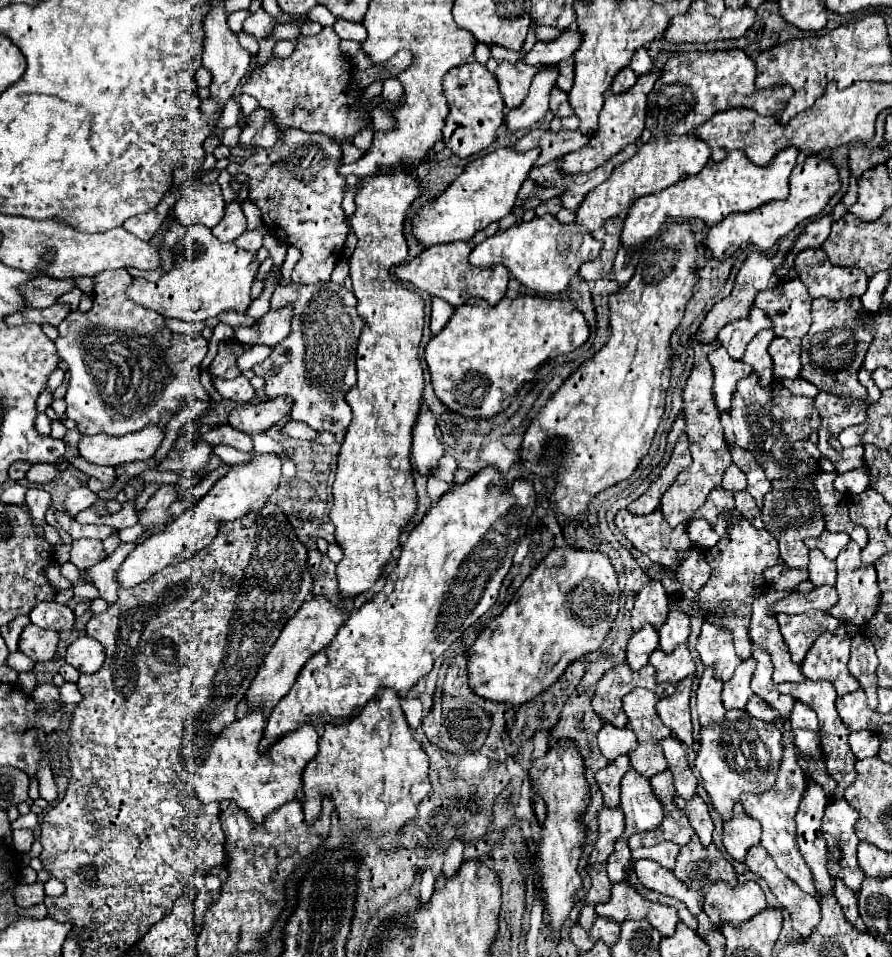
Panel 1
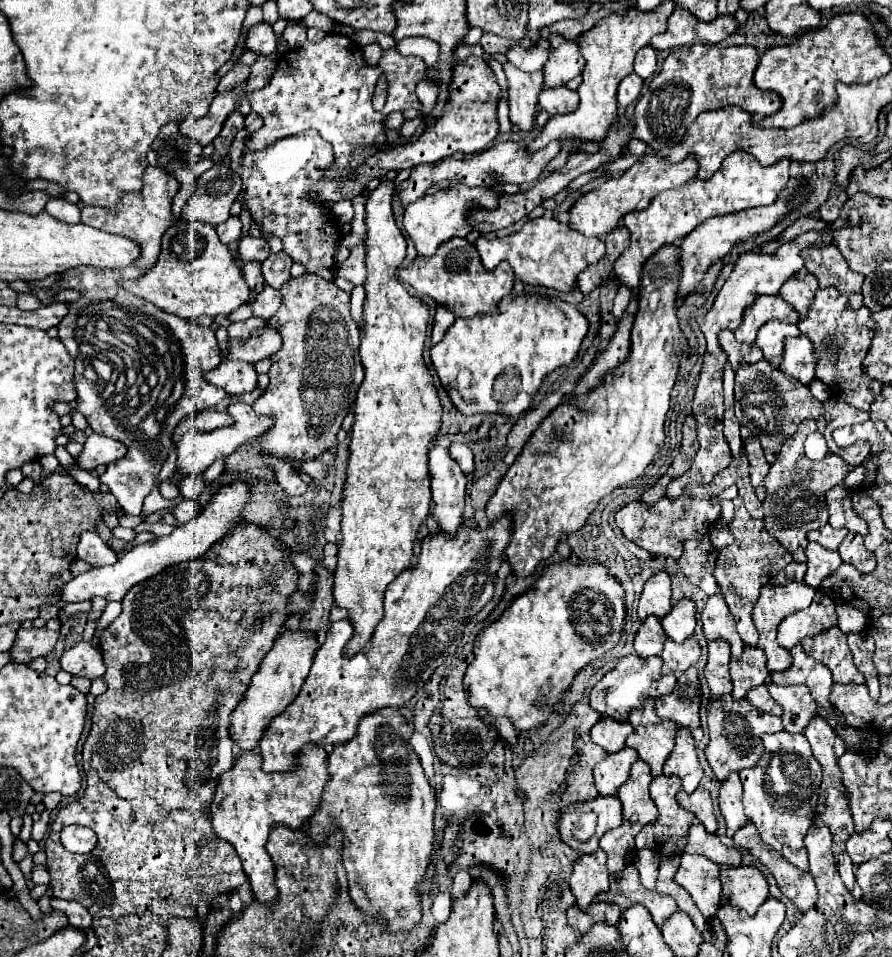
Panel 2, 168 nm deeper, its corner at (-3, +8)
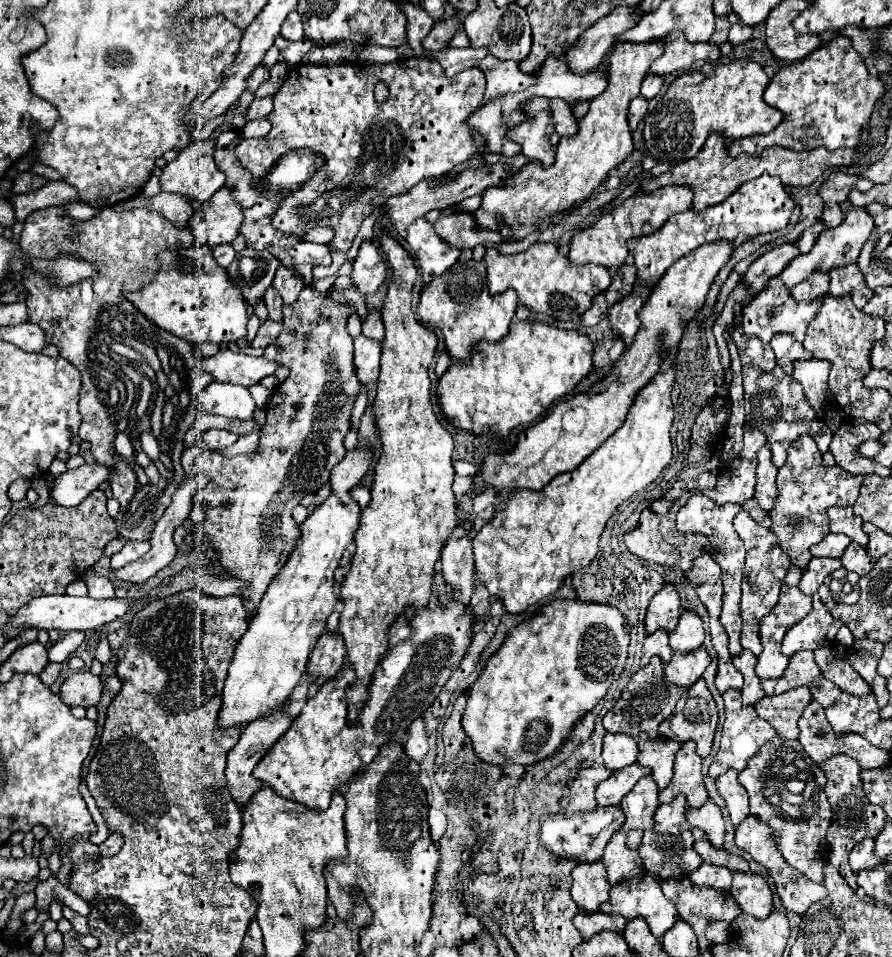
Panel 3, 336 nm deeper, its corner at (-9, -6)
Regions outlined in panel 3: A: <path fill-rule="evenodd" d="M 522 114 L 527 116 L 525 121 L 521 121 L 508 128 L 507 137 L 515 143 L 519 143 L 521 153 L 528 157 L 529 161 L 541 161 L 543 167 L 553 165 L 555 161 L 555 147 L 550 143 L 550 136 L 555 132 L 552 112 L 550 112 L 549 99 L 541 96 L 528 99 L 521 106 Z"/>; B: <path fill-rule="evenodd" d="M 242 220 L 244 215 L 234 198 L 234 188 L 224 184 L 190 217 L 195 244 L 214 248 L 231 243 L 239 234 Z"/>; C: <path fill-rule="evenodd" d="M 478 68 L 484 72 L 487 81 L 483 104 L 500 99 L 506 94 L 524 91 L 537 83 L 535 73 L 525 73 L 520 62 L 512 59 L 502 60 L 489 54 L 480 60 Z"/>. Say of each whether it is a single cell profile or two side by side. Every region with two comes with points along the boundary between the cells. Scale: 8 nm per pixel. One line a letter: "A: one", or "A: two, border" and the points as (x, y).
A: one
B: one
C: one

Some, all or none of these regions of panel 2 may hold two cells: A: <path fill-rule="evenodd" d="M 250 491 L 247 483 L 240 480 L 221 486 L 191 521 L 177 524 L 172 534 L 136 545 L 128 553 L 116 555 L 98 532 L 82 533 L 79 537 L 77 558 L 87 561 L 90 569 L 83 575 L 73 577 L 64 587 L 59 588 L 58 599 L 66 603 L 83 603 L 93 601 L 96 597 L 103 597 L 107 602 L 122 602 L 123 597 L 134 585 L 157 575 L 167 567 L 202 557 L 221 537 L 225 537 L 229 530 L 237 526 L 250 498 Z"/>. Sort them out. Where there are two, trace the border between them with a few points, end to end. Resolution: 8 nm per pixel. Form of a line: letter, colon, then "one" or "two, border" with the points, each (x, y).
A: two, border (119, 555), (111, 564), (90, 568)

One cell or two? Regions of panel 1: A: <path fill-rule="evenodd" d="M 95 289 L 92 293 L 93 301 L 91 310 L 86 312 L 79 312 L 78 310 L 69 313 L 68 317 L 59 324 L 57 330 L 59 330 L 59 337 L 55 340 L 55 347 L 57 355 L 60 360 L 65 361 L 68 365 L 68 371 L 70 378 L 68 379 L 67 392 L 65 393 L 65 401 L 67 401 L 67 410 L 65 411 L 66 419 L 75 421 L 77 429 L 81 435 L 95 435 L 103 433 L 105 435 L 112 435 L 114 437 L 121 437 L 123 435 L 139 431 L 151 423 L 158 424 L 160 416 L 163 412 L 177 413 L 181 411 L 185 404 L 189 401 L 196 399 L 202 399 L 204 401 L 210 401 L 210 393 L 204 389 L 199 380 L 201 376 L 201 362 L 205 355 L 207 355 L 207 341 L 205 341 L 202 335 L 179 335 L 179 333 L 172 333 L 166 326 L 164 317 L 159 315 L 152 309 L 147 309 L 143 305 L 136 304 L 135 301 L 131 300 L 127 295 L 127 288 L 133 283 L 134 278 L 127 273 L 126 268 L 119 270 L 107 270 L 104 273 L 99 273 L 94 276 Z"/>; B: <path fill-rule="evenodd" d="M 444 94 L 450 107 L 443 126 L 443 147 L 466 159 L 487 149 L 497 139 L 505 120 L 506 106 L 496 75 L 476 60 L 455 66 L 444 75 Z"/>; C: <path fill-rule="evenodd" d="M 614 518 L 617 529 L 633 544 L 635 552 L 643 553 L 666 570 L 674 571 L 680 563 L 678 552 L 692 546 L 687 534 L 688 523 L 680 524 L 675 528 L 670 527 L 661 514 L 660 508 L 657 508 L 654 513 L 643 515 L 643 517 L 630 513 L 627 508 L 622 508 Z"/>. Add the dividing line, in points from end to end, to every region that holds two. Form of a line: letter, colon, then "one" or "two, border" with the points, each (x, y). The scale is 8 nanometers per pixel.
A: one
B: one
C: one

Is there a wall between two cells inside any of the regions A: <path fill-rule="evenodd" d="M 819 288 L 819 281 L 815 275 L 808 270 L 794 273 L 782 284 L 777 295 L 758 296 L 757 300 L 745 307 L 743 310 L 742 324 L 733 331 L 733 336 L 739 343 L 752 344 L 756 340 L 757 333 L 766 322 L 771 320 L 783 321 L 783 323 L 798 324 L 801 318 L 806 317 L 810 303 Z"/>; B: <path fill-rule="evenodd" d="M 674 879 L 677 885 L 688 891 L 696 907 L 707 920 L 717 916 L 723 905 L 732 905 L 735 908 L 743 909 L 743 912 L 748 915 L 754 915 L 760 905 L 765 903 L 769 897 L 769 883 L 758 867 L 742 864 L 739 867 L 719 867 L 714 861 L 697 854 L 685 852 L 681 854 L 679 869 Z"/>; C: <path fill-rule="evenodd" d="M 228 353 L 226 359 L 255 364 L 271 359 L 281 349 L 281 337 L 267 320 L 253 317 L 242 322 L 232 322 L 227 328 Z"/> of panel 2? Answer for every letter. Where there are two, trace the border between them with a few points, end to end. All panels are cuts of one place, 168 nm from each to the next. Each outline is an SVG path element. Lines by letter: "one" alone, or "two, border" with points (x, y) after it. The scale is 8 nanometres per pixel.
A: two, border (779, 294), (790, 305), (801, 317)
B: two, border (721, 867), (718, 876), (721, 884), (719, 898), (721, 905)
C: two, border (266, 323), (262, 328), (254, 330), (245, 339), (229, 338)

